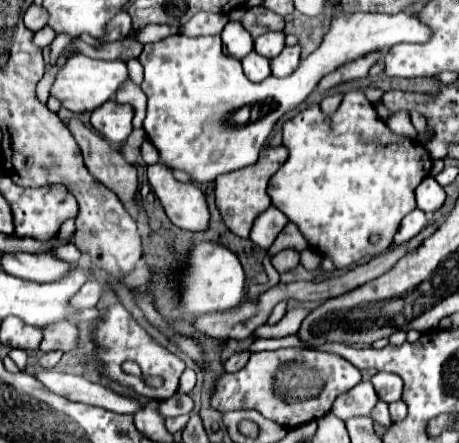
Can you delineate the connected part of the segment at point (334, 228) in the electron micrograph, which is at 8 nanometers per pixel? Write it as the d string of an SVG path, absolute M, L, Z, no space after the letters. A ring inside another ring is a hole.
M363 92L345 94L341 106L331 116L323 116L319 106L309 106L287 120L283 124L283 146L289 150L289 158L269 180L267 194L273 206L299 226L309 244L317 252L329 254L339 270L349 268L367 254L381 254L391 246L401 218L417 208L415 188L429 176L433 164L425 146L393 134L387 124L373 114L373 106ZM371 234L379 234L379 242L369 242Z

